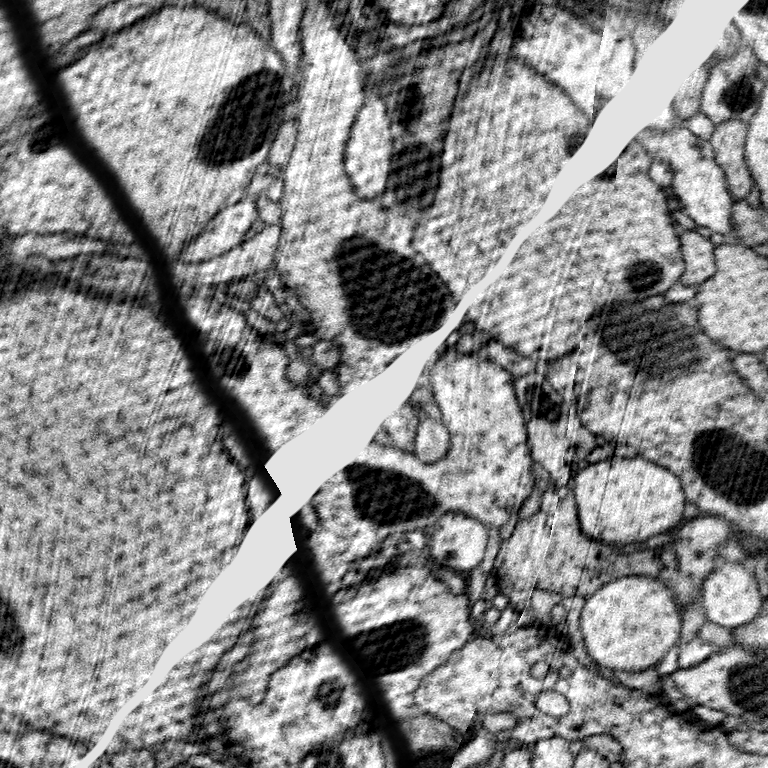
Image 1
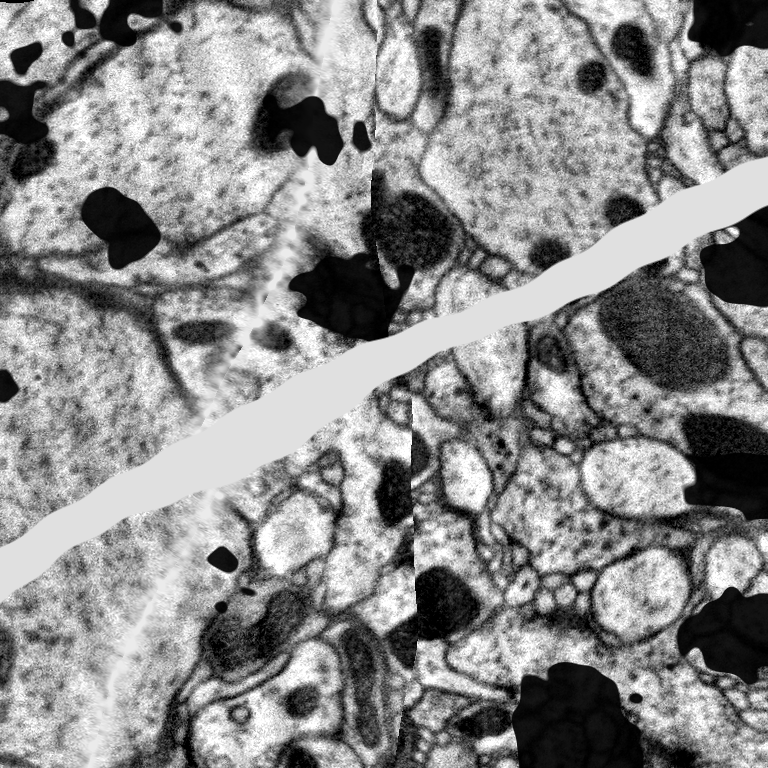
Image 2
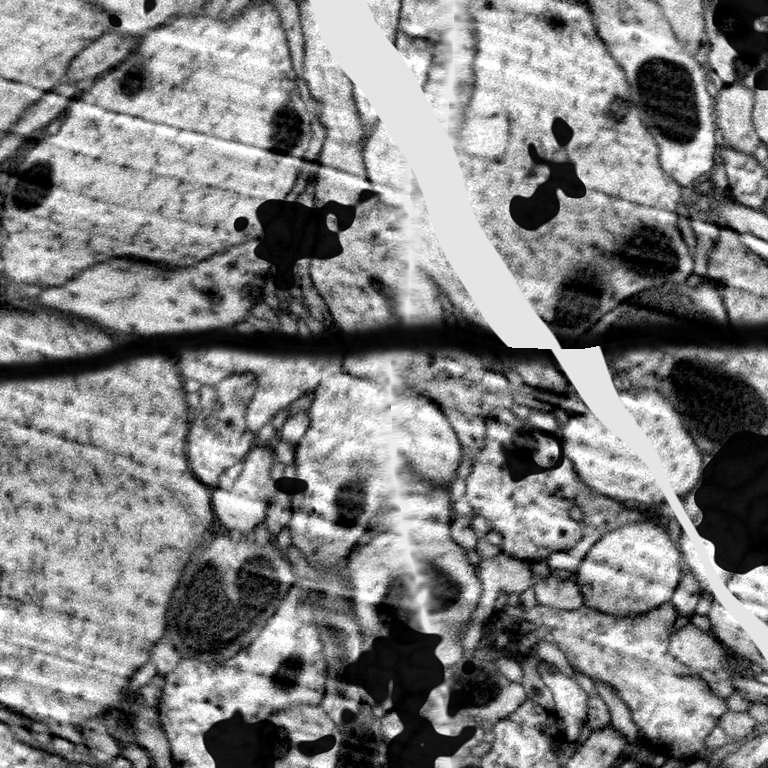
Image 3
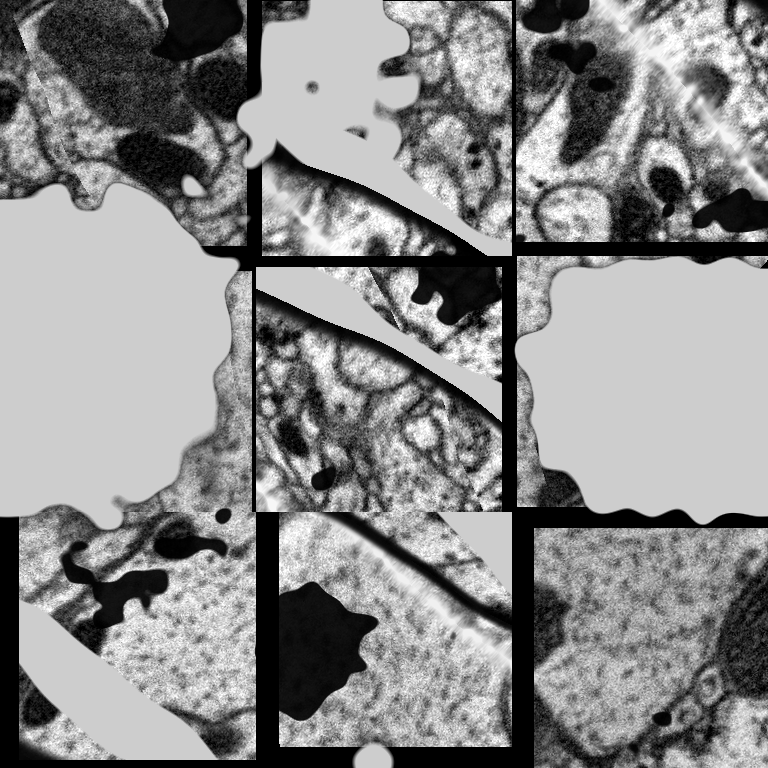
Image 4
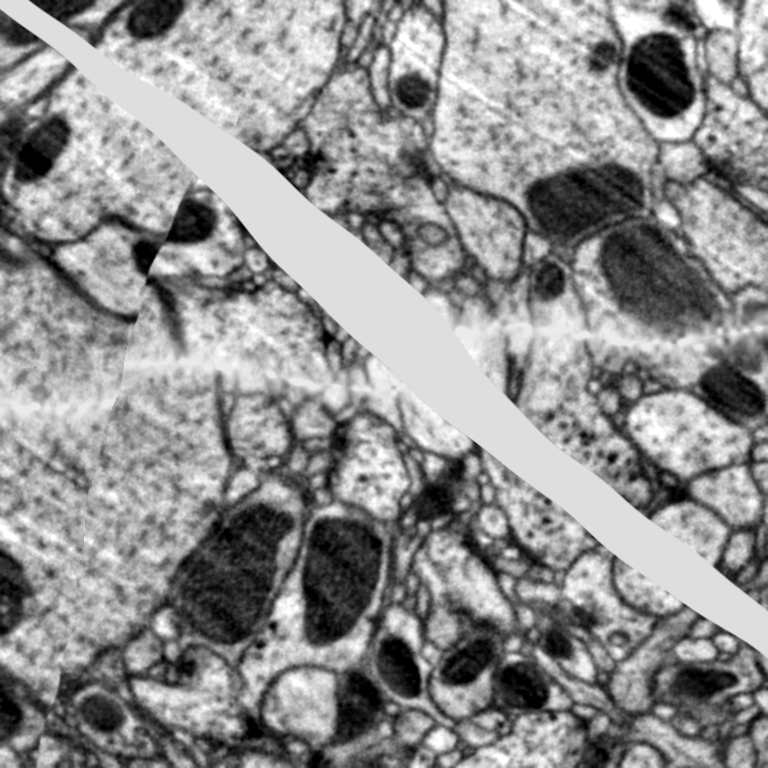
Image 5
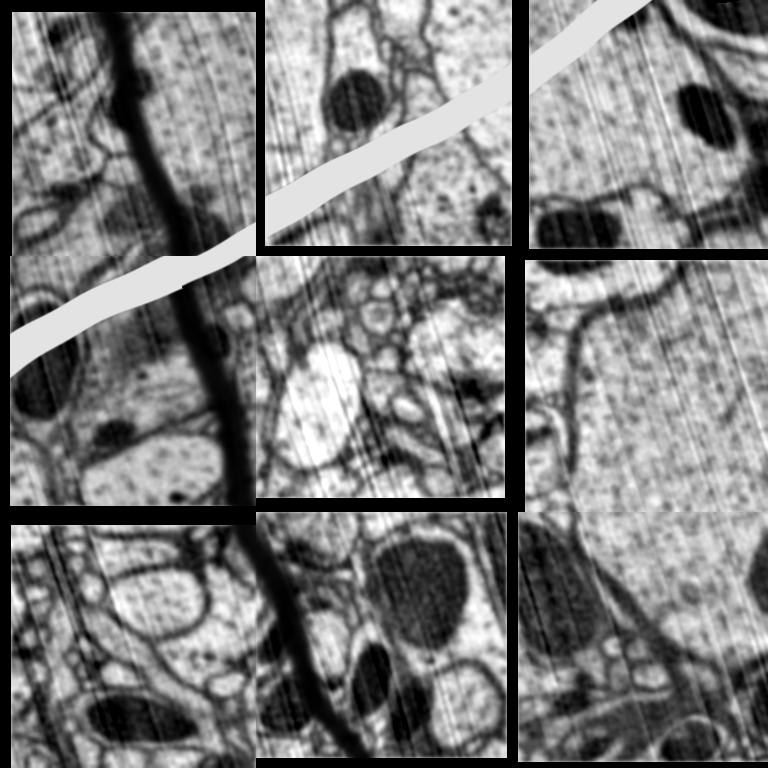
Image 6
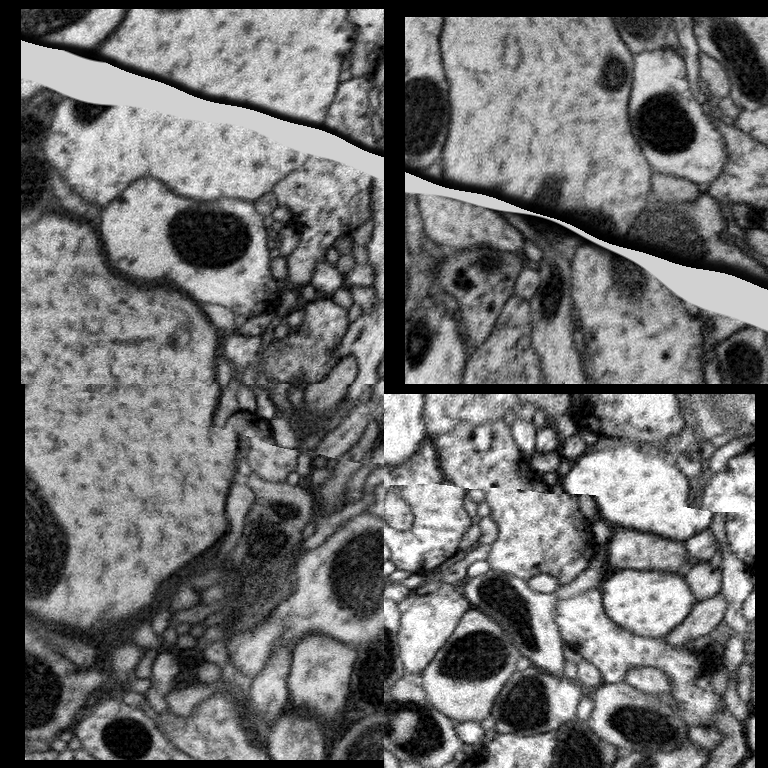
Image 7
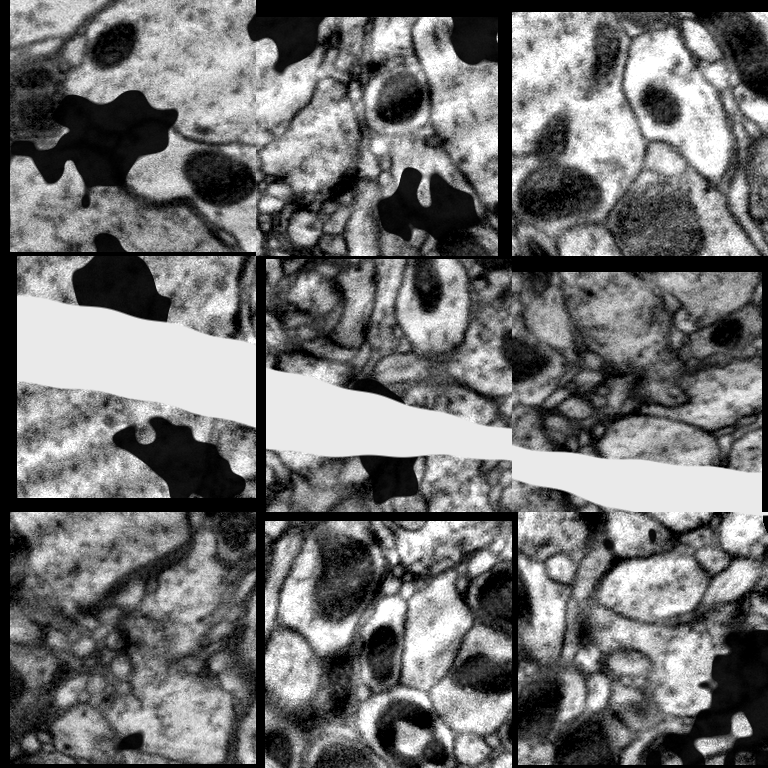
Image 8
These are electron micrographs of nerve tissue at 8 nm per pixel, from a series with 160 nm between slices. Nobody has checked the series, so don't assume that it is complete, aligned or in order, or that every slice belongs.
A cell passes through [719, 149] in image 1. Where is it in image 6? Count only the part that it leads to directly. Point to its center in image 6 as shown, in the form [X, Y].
[84, 61]

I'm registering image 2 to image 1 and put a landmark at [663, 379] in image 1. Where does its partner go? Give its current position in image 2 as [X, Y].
[673, 371]

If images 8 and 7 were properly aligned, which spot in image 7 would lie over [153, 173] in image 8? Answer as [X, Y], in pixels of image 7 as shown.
[141, 234]

